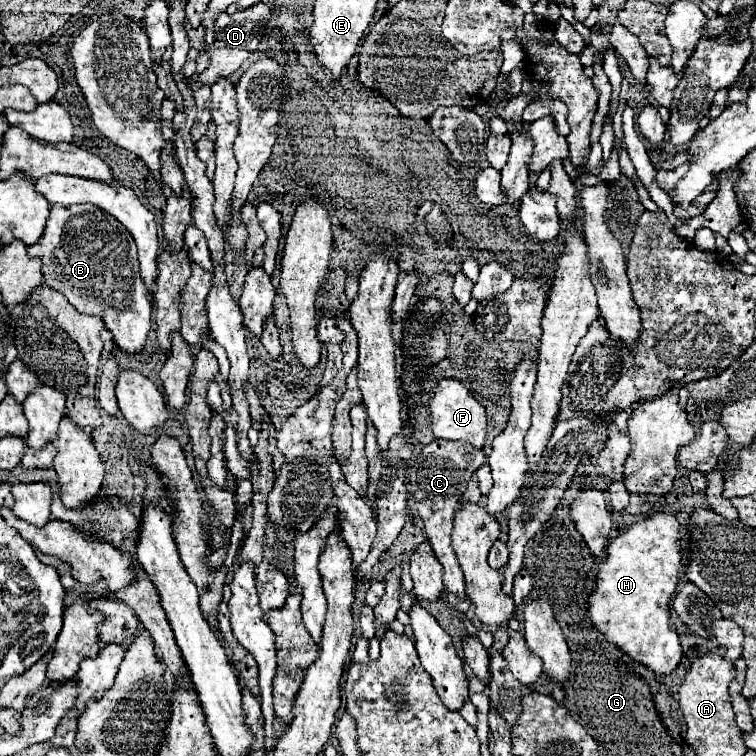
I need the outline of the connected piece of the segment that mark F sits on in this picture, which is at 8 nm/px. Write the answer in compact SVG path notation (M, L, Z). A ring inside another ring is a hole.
M441 378L431 388L429 404L427 404L427 414L429 414L431 430L433 430L435 438L441 438L441 440L465 440L465 442L473 444L475 448L483 448L485 446L485 438L487 438L487 416L485 416L485 408L461 384L461 380Z

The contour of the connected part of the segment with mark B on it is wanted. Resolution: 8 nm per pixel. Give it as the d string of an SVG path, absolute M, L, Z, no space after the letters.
M55 204L43 236L27 252L43 260L47 286L65 294L79 312L103 318L119 348L127 352L143 350L151 328L151 298L139 276L135 240L113 216L93 204Z

